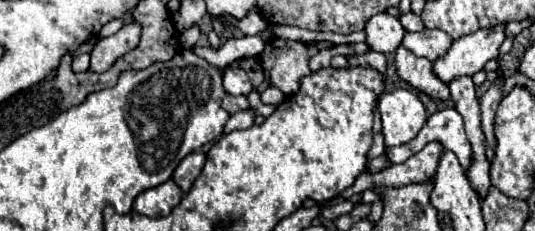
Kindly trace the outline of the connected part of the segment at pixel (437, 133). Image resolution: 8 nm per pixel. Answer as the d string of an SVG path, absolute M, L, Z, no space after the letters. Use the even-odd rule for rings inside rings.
M442 109L430 115L422 131L410 143L386 149L388 159L392 163L404 163L428 143L440 143L444 149L456 153L462 169L468 173L468 165L472 165L472 147L468 145L464 123L456 109Z

